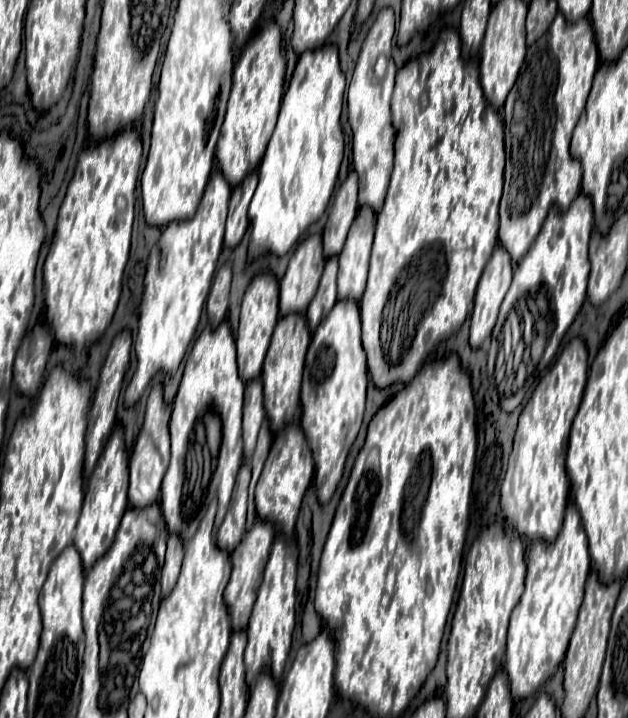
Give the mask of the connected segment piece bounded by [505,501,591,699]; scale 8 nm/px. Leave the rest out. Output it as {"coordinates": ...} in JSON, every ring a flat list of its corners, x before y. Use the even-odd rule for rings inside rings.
{"coordinates":[[573,501,567,503,563,527,557,539,551,543,531,543,527,547,525,561,525,593,511,613,505,655,505,671,509,675,509,687,515,699,533,695,537,687,555,673,565,657,567,643,577,621,591,559,587,551,585,531,581,527,581,517,577,515]]}

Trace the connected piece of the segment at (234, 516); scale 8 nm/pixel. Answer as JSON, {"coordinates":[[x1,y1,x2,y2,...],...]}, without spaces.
{"coordinates":[[243,463,237,473,237,481,235,481,229,509,225,513,225,519,219,527,219,531,217,531,217,545,225,551,233,551,233,547,241,541,241,535,245,533,249,479,251,479,251,467,247,463]]}

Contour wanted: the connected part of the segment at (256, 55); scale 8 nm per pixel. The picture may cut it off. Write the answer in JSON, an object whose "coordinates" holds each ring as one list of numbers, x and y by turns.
{"coordinates":[[277,23,265,25,245,45,233,69,233,87,227,105,227,115,217,141,217,161,225,179,235,187,241,179,259,167,269,135,273,133,279,105,283,97,285,57,281,51,281,27]]}

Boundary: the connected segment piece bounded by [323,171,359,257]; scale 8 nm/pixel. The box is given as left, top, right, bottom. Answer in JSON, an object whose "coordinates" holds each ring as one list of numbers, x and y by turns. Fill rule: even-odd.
{"coordinates":[[349,171,345,181,333,195,329,217,323,229,323,251,325,257,339,255,345,243,345,235,353,223,353,215,357,213,357,173]]}

